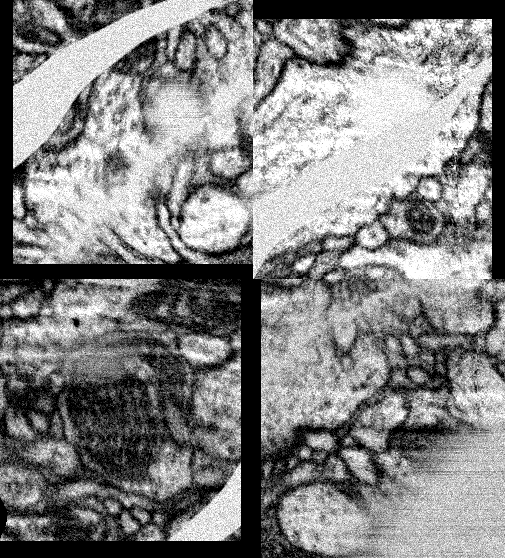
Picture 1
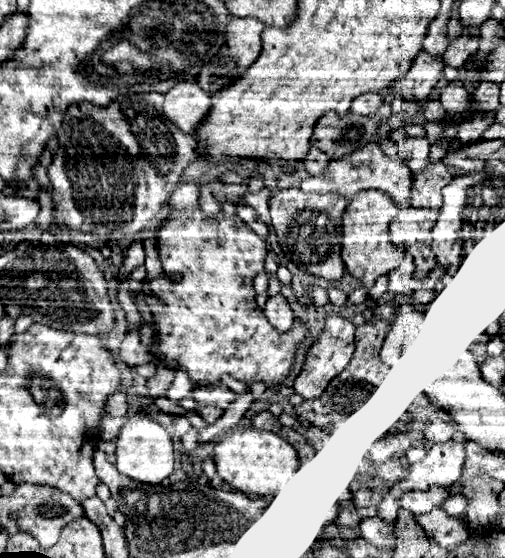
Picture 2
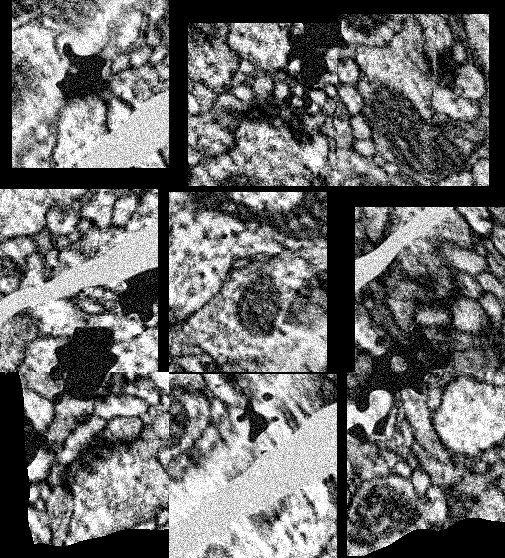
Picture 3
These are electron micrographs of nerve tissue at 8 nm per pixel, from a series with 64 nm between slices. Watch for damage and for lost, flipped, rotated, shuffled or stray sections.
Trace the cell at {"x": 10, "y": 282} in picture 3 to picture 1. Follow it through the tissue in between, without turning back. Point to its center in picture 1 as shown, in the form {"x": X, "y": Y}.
{"x": 371, "y": 237}

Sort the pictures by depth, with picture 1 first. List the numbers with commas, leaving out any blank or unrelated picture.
1, 2, 3

